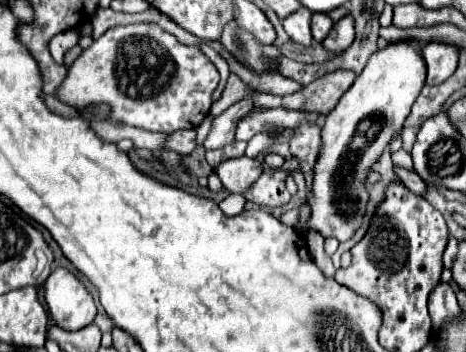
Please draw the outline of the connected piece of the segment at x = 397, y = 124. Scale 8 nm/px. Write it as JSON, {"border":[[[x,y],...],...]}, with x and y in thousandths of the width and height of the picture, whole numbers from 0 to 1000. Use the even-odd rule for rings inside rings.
{"border":[[[861,111],[805,145],[753,253],[697,332],[697,349],[689,361],[693,418],[676,469],[672,565],[659,571],[672,599],[663,651],[680,651],[693,673],[745,685],[770,645],[788,571],[779,509],[792,474],[818,446],[843,378],[865,361],[882,298],[912,241],[916,190],[912,173],[903,173],[903,139],[903,122],[886,111]],[[766,384],[783,395],[783,412],[775,406],[770,418],[758,406]]]}

